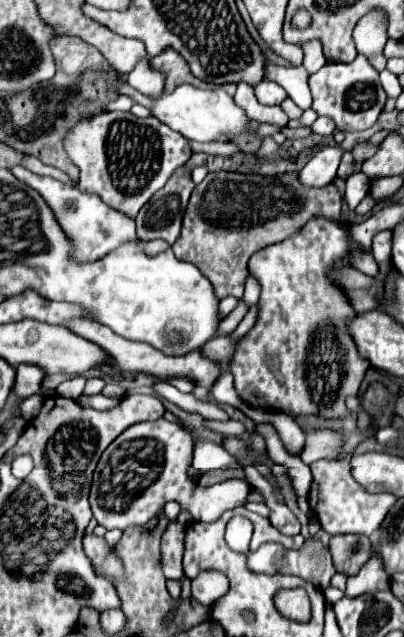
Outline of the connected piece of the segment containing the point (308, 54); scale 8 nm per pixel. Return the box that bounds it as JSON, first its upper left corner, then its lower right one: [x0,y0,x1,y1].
[301,42,325,74]

